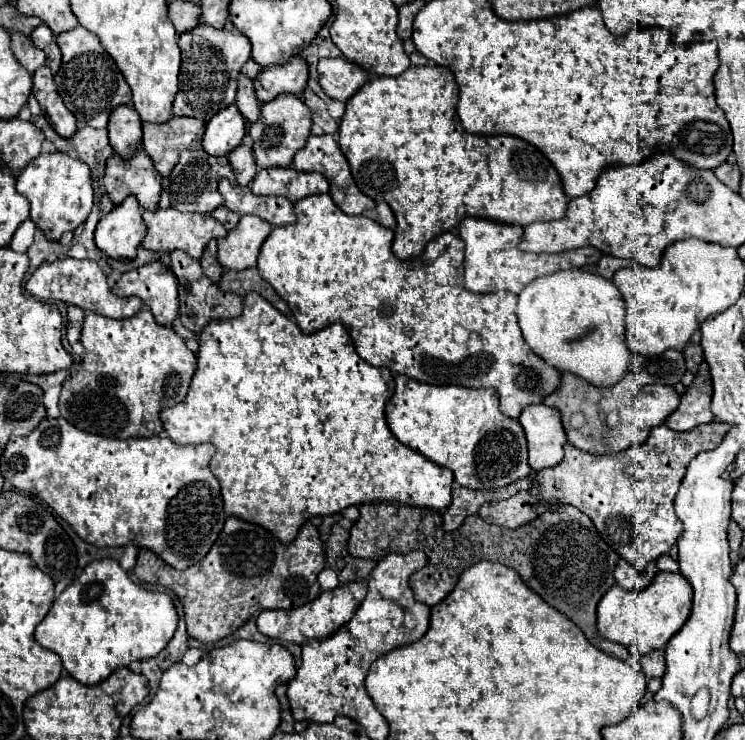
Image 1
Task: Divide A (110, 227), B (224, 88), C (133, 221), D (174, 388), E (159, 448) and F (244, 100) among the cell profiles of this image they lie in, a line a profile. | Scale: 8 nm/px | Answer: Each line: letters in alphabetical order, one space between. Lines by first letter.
A C
B
D
E
F

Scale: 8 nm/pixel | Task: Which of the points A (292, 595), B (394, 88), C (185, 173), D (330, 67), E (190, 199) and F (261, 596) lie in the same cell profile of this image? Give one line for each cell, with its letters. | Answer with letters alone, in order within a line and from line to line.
A F
B
C E
D

